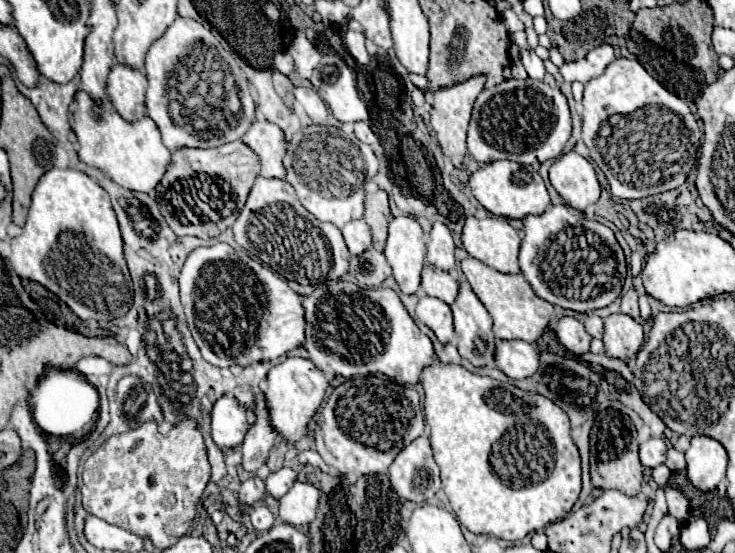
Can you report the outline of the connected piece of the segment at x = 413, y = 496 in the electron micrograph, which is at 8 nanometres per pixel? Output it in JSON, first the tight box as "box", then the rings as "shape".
{"box":[388,436,440,504],"shape":[[[428,436],[410,442],[388,470],[390,486],[406,500],[422,504],[440,488],[438,464],[432,458]]]}

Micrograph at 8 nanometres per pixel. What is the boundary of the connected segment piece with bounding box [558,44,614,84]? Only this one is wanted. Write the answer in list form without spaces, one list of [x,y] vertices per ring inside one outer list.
[[[600,44],[600,46],[592,48],[584,56],[584,60],[562,64],[558,70],[566,82],[578,80],[584,84],[584,82],[600,76],[604,72],[604,68],[608,66],[608,62],[612,62],[612,60],[614,60],[614,48],[610,44]]]

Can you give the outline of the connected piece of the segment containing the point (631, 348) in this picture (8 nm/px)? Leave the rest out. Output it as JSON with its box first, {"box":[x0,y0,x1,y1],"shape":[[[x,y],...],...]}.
{"box":[604,314,644,358],"shape":[[[610,314],[604,320],[604,350],[610,358],[630,358],[636,356],[644,342],[644,332],[642,326],[634,320],[628,318],[628,314]]]}

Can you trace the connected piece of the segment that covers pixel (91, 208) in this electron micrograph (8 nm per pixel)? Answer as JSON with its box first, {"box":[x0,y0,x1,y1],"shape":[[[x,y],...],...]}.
{"box":[10,168,132,320],"shape":[[[52,168],[40,178],[32,194],[26,226],[22,228],[22,234],[12,240],[10,262],[20,278],[34,280],[54,292],[82,320],[116,320],[132,308],[132,280],[124,260],[122,236],[108,192],[80,170]]]}

